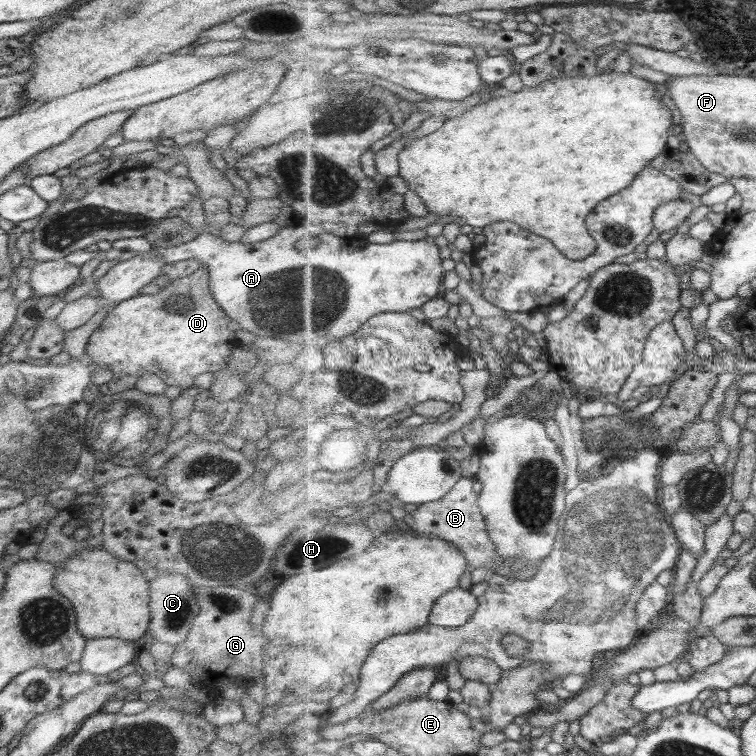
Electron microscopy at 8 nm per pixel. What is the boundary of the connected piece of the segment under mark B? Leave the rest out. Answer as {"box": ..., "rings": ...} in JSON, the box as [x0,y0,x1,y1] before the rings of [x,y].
{"box":[406,477,506,573],"rings":[[[464,477],[446,498],[421,505],[406,517],[409,526],[422,536],[439,536],[451,541],[467,556],[470,566],[475,569],[487,568],[492,573],[504,568],[506,559],[498,552],[499,545],[492,539],[487,518],[484,516],[480,499],[481,493],[474,490],[475,477]]]}

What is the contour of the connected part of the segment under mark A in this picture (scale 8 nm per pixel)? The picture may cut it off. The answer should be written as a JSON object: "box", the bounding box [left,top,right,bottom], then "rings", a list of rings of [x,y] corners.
{"box":[111,228,446,361],"rings":[[[282,228],[278,234],[267,238],[266,240],[261,240],[257,243],[252,244],[242,244],[240,241],[229,242],[222,239],[222,237],[217,237],[208,233],[202,233],[198,235],[194,240],[190,242],[185,242],[180,244],[180,246],[167,246],[166,248],[160,248],[159,246],[152,246],[148,242],[147,238],[132,237],[132,238],[122,238],[119,240],[114,240],[111,242],[113,248],[116,250],[121,250],[124,255],[133,255],[137,253],[149,253],[152,251],[157,255],[160,255],[164,260],[165,264],[170,264],[173,262],[180,262],[180,260],[196,259],[200,262],[201,267],[206,267],[210,274],[210,289],[212,290],[212,297],[216,300],[216,303],[220,305],[220,308],[226,312],[232,321],[236,321],[239,324],[239,328],[242,330],[247,330],[252,332],[257,337],[280,337],[284,340],[298,341],[303,347],[305,353],[311,358],[317,355],[317,361],[325,353],[326,348],[334,340],[342,340],[343,338],[348,338],[360,332],[360,329],[375,316],[380,313],[384,314],[386,312],[410,312],[414,308],[423,308],[428,302],[435,300],[442,296],[444,291],[443,285],[446,278],[446,268],[444,268],[444,258],[442,258],[442,252],[440,252],[440,246],[436,244],[434,237],[427,236],[425,239],[418,241],[408,241],[408,240],[395,240],[392,243],[387,244],[374,244],[369,242],[368,239],[364,237],[344,237],[342,239],[336,239],[332,237],[324,236],[318,241],[306,242],[304,244],[296,234],[295,230],[292,228]]]}

